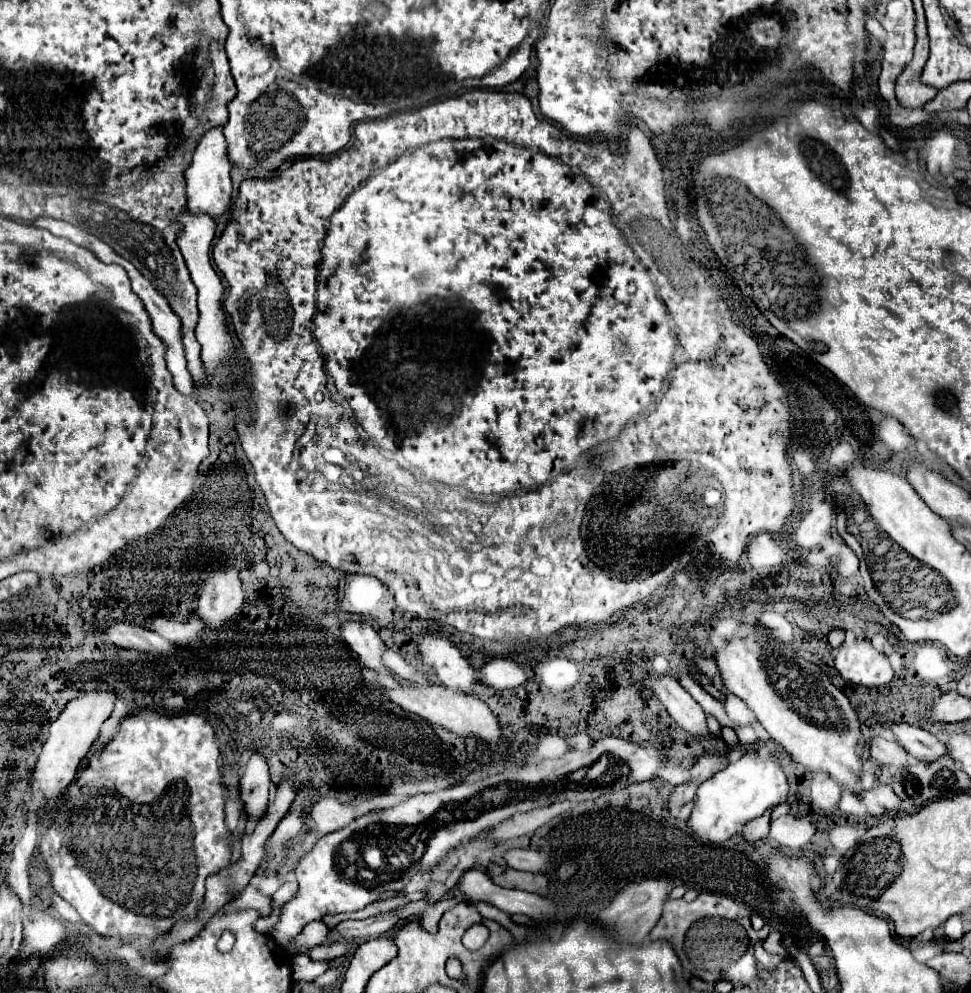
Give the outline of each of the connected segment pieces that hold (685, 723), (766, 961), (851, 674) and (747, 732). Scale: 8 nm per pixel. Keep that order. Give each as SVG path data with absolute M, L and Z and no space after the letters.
M671 676L645 678L643 686L651 690L661 704L669 710L671 718L693 738L707 738L707 720L703 708L691 698L691 694Z
M757 942L757 944L755 944L755 958L757 958L759 966L761 966L763 970L767 970L767 972L773 972L773 970L777 968L777 964L783 960L781 956L767 954L767 952L763 950L763 942Z
M855 640L851 644L843 642L843 646L837 650L835 668L847 682L851 682L855 686L873 688L873 686L885 686L893 680L893 670L891 670L891 664L889 664L887 656L877 652L869 640Z
M739 726L739 728L735 728L735 732L737 732L739 742L743 746L749 746L749 744L755 744L757 742L757 736L753 734L753 728L749 728L749 726Z

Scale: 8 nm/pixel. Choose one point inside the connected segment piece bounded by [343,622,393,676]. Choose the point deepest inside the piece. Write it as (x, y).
(361, 638)

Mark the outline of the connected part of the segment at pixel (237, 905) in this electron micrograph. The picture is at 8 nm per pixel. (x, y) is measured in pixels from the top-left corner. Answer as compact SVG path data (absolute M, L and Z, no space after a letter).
M247 886L237 898L233 898L233 902L225 904L225 910L241 910L241 908L255 908L261 912L261 916L269 916L272 913L272 900L259 890L255 890L253 886Z

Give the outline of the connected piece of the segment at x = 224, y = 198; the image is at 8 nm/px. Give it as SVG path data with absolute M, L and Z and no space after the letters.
M213 128L205 132L203 140L199 142L191 166L185 170L187 180L187 198L189 206L195 204L199 208L191 208L191 214L207 214L213 220L219 220L231 208L231 178L229 178L231 162L227 158L227 142L221 128Z

